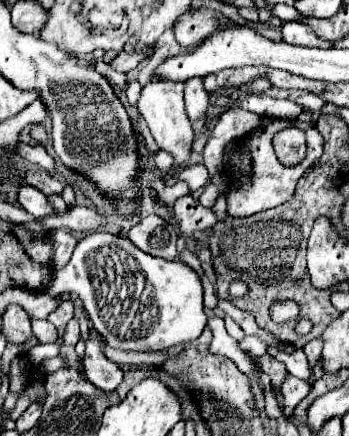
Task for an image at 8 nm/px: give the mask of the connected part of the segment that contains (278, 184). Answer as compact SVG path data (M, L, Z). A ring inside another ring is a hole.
M265 118L267 124L253 130L249 136L245 136L241 142L241 148L253 158L253 164L251 164L251 186L237 186L237 182L231 178L231 174L227 170L223 170L227 182L229 182L229 192L227 192L227 212L231 216L251 216L251 214L257 214L257 212L263 212L263 210L269 210L269 208L275 208L275 206L281 206L285 202L289 202L293 196L295 196L295 186L297 186L297 180L303 176L303 172L321 156L323 152L323 138L321 134L315 130L315 126L311 126L309 122L299 122L299 120L279 120L279 118ZM289 126L297 126L305 132L307 136L307 156L303 158L301 164L297 166L283 166L277 156L275 156L275 150L273 150L273 136L283 130L283 128L289 128Z

